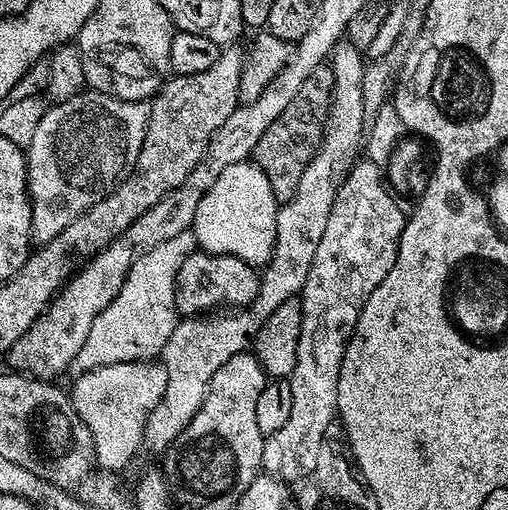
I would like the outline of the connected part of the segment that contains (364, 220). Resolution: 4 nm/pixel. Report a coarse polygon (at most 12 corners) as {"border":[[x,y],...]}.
{"border":[[381,166],[338,187],[298,296],[290,419],[262,469],[311,478],[338,375],[405,210]]}

